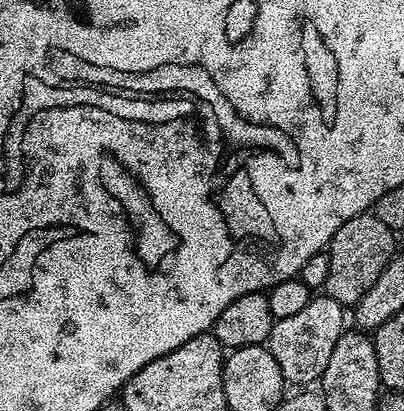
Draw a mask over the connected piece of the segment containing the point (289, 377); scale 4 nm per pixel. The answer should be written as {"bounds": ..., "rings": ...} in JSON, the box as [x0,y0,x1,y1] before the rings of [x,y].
{"bounds":[266,293,346,384],"rings":[[[325,293],[314,295],[306,307],[287,319],[275,320],[266,347],[278,362],[287,384],[317,382],[330,361],[331,352],[346,331],[345,306]]]}

